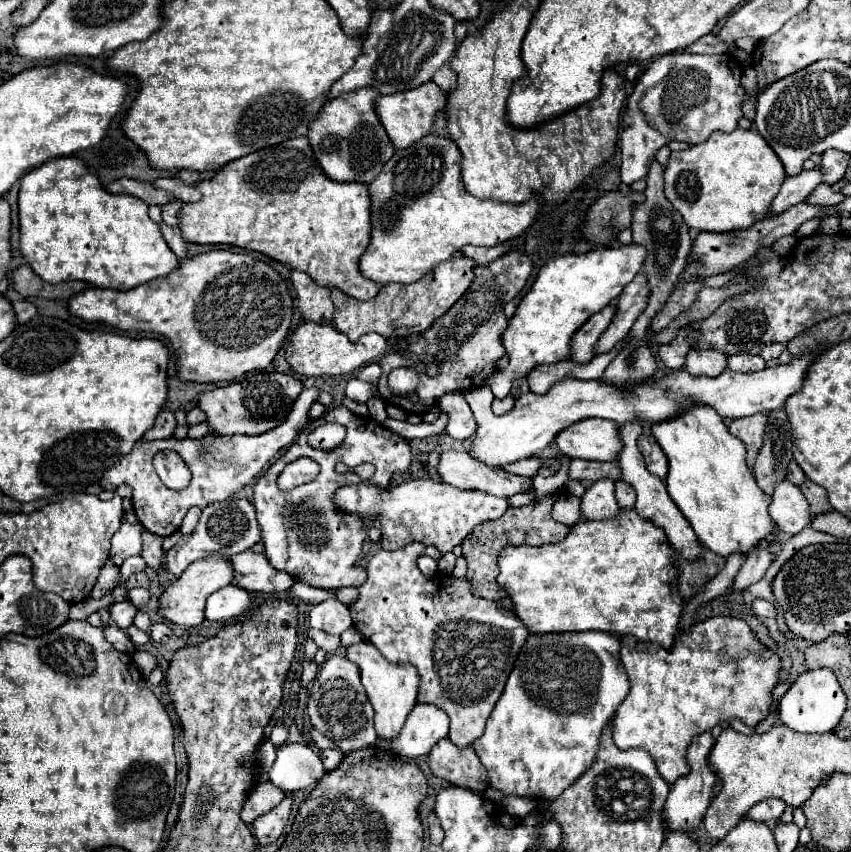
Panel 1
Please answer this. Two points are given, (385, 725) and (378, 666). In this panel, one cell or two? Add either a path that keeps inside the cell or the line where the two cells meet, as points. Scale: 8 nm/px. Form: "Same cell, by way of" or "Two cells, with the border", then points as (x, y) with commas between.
Same cell, by way of (387, 696)

